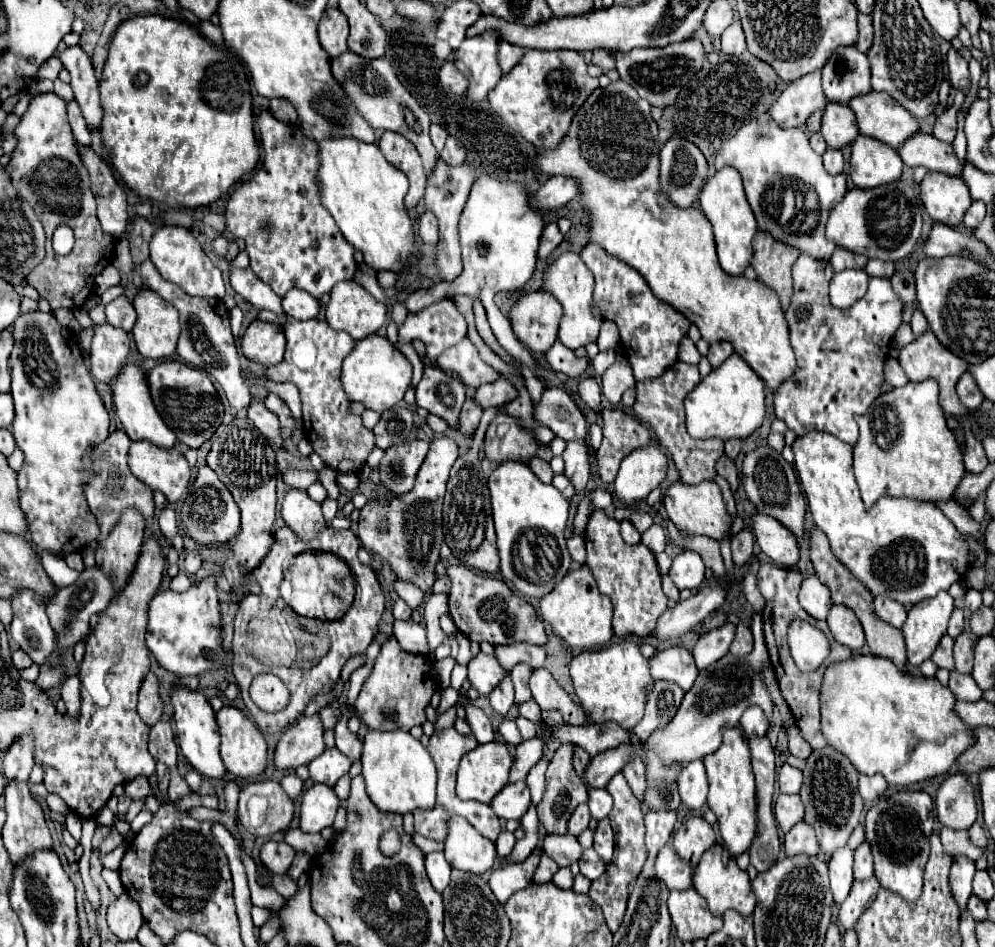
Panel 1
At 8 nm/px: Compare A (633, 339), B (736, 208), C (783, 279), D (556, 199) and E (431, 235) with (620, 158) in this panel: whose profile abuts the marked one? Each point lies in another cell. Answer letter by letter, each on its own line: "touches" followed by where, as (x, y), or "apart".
A: touches (643, 278)
B: touches (714, 243)
C: touches (774, 291)
D: touches (570, 177)
E: apart

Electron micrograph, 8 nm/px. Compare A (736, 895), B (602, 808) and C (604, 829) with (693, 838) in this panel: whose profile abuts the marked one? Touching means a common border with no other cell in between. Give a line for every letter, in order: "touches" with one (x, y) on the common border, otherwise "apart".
A: touches (703, 854)
B: apart
C: apart

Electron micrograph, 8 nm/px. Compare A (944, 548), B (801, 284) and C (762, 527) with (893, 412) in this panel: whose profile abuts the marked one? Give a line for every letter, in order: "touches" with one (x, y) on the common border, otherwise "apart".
A: touches (880, 496)
B: touches (861, 415)
C: apart

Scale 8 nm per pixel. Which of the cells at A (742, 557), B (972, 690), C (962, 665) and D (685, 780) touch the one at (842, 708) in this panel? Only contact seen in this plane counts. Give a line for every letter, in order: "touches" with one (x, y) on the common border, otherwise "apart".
A: apart
B: touches (951, 692)
C: apart
D: apart

